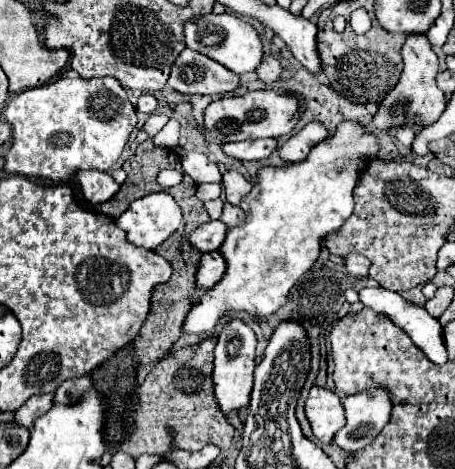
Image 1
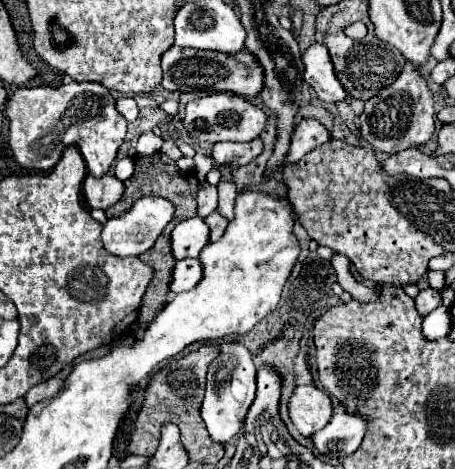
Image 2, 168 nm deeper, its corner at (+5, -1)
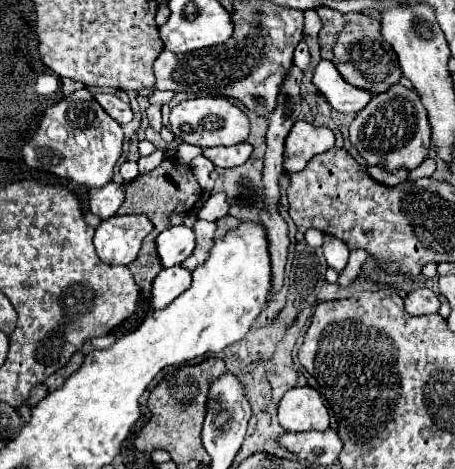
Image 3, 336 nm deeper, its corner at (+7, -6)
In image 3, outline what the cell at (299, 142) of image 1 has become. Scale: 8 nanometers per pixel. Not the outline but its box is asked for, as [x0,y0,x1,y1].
[285,122,335,172]

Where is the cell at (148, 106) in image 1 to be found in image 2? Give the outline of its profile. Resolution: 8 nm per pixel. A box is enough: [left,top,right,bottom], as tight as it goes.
[117,97,139,123]

